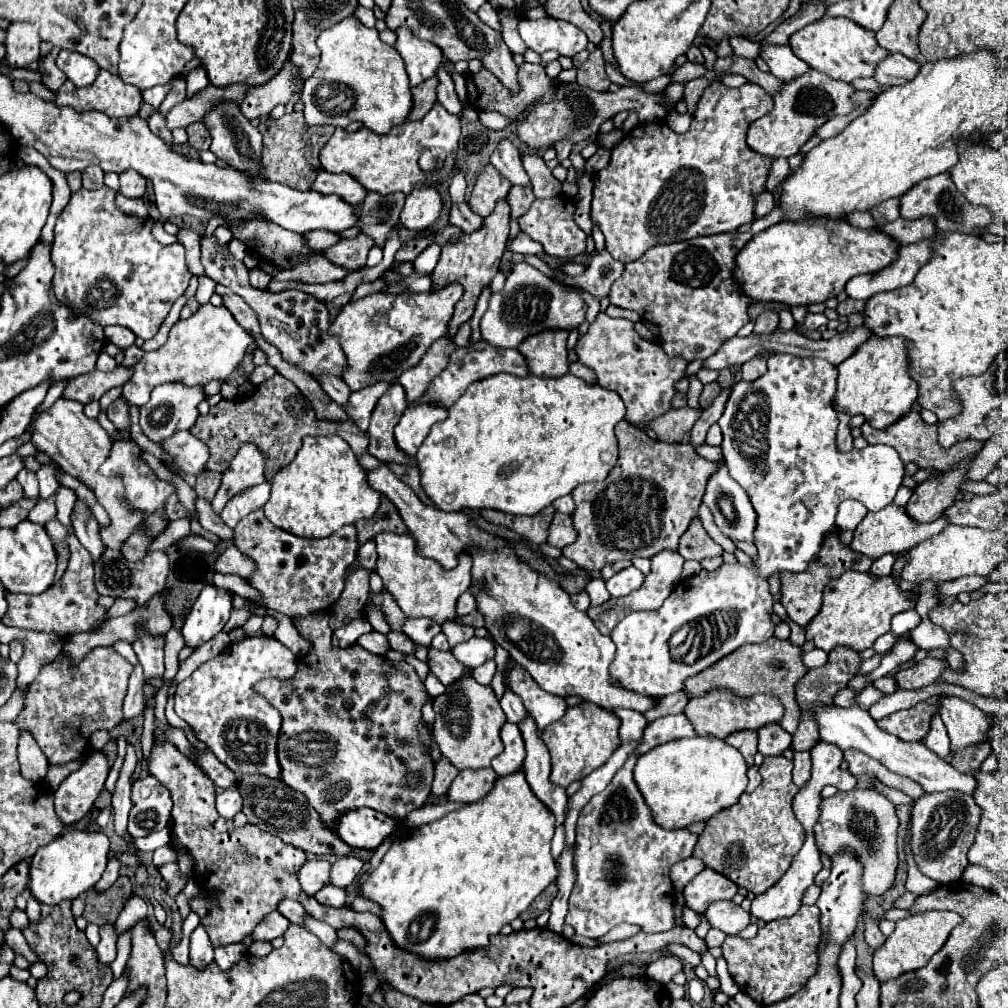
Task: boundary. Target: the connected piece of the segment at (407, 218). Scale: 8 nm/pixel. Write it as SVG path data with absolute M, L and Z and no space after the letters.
M416 187L408 197L400 213L400 223L414 231L430 227L442 209L442 197L434 187Z

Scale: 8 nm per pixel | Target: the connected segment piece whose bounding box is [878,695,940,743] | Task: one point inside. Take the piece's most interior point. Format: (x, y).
(912, 724)

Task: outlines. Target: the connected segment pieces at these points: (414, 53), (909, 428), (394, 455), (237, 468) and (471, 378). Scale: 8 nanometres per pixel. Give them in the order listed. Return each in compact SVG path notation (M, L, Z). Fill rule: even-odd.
M398 29L396 49L406 63L406 73L410 77L410 87L436 75L442 63L442 51L430 41L418 41L410 29Z
M908 413L906 417L902 417L902 421L898 421L898 425L890 425L890 429L870 429L870 425L862 425L862 437L870 443L870 445L890 445L898 451L902 463L916 463L920 469L936 469L940 473L948 473L954 465L958 465L964 459L972 459L980 449L982 443L980 441L960 441L958 445L952 445L950 449L940 449L938 445L938 437L934 437L934 425L926 425L922 421L922 417L918 413Z
M392 383L390 389L378 399L368 435L370 435L370 455L374 455L382 463L414 463L414 459L406 457L396 445L394 445L394 427L400 421L408 407L406 393L400 383Z
M254 443L242 445L238 455L230 461L226 473L222 473L222 485L212 499L212 509L222 513L224 505L240 491L254 487L264 479L264 457Z
M478 341L476 345L468 345L468 347L460 347L460 349L456 347L450 353L450 361L448 361L446 369L440 375L436 375L430 381L426 393L410 405L438 405L438 407L448 409L468 389L470 383L474 383L478 379L486 379L486 377L496 375L496 373L510 373L516 377L526 377L528 365L516 349L494 349L492 345L486 345L486 341Z

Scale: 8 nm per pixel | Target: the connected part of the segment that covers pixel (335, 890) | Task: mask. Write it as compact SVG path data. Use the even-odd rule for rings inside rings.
M326 885L326 887L322 887L322 891L318 891L314 897L316 897L318 901L322 901L324 905L330 905L330 907L344 907L344 905L346 905L346 889L344 889L344 887Z

